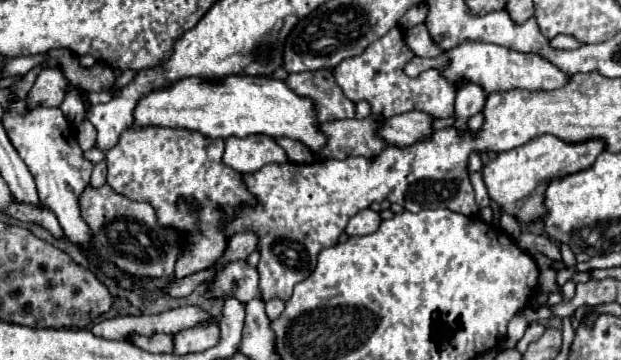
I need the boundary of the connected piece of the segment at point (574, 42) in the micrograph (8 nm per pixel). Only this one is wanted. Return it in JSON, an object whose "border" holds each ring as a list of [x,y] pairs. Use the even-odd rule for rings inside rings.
{"border":[[[556,35],[556,37],[550,39],[548,43],[550,43],[550,47],[554,47],[554,49],[578,49],[580,45],[584,45],[582,41],[578,41],[578,39],[572,37],[572,35]]]}

